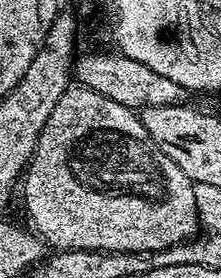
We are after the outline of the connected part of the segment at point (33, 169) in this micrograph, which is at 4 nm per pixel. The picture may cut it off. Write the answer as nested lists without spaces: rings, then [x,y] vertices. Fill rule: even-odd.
[[[80,85],[70,86],[68,91],[59,97],[59,105],[51,109],[51,117],[47,117],[47,125],[43,125],[43,133],[39,133],[37,147],[33,150],[33,157],[23,175],[23,187],[25,183],[25,211],[29,214],[32,230],[40,235],[42,240],[50,248],[57,251],[126,251],[127,253],[147,253],[167,249],[171,245],[186,243],[194,238],[199,231],[197,210],[195,209],[195,193],[193,192],[193,180],[186,177],[183,169],[167,157],[151,141],[147,129],[141,124],[141,116],[134,108],[119,105],[119,101],[111,101],[111,97],[103,97],[91,89]]]

